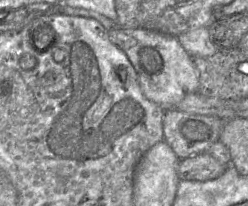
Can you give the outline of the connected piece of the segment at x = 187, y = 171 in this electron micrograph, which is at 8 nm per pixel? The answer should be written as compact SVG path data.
M203 152L180 160L177 173L180 180L207 181L218 178L225 170L226 165Z

